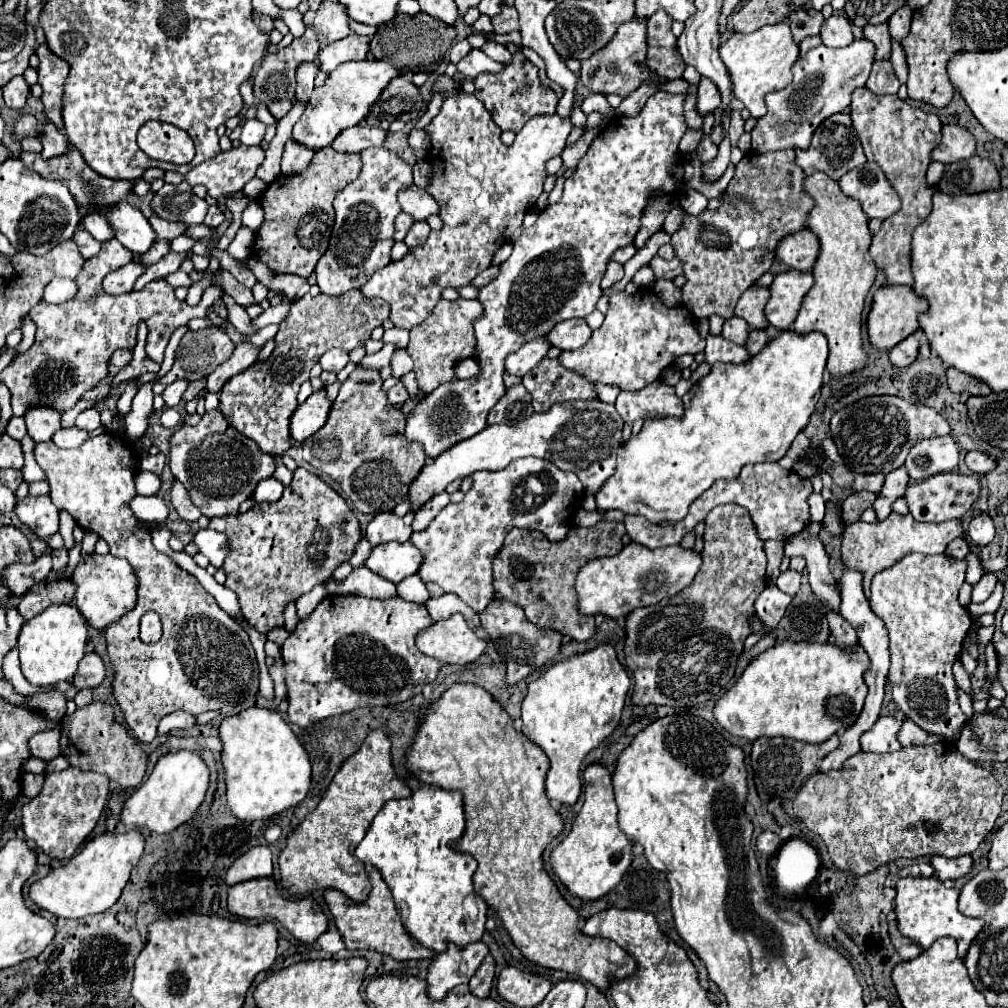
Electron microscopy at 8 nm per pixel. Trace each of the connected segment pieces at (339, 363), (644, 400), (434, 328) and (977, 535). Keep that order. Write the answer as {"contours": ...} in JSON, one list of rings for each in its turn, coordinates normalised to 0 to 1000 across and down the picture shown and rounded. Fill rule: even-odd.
{"contours":[[[[334,345],[322,349],[322,351],[318,353],[318,357],[316,357],[318,365],[320,365],[320,367],[326,367],[326,369],[336,369],[336,367],[340,367],[344,359],[346,359],[346,349],[334,347]]],[[[652,377],[632,389],[616,389],[610,399],[610,405],[624,421],[634,415],[678,411],[676,395],[670,391],[670,385],[660,381],[658,377]]],[[[436,298],[432,310],[418,319],[416,323],[408,325],[408,337],[404,341],[404,349],[412,359],[412,373],[416,387],[420,391],[430,389],[430,385],[436,385],[438,381],[453,377],[449,363],[455,357],[471,353],[471,333],[469,333],[469,317],[477,313],[477,302],[475,298]],[[445,353],[445,355],[443,355]]],[[[979,508],[965,512],[965,516],[961,518],[961,524],[959,524],[959,534],[967,542],[979,542],[985,536],[985,532],[987,532],[985,514]]]]}

